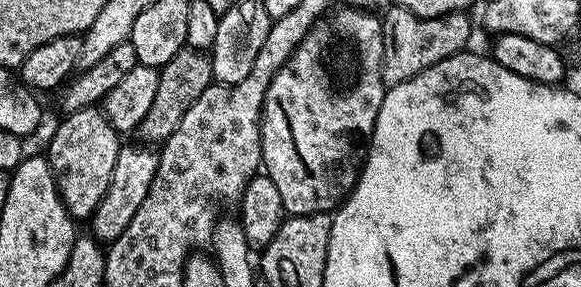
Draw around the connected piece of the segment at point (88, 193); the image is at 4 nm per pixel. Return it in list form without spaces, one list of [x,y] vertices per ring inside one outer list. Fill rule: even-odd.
[[[99,106],[81,108],[62,120],[64,122],[56,128],[47,146],[45,157],[55,174],[59,195],[72,219],[87,220],[94,214],[97,204],[101,204],[105,192],[109,192],[109,180],[113,180],[113,164],[117,164],[121,136],[113,124],[109,124]]]

